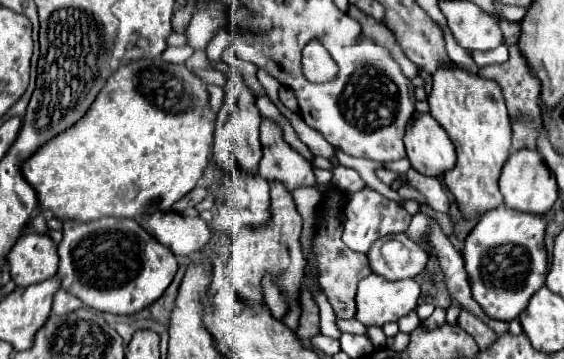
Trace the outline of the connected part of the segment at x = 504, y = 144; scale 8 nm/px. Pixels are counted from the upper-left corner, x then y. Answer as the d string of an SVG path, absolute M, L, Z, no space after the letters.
M458 65L444 67L444 71L434 75L428 105L432 117L444 127L456 147L458 159L456 165L444 173L444 183L454 195L462 217L470 221L480 213L502 205L504 199L498 189L498 177L510 155L512 127L500 87L480 75L460 69Z

